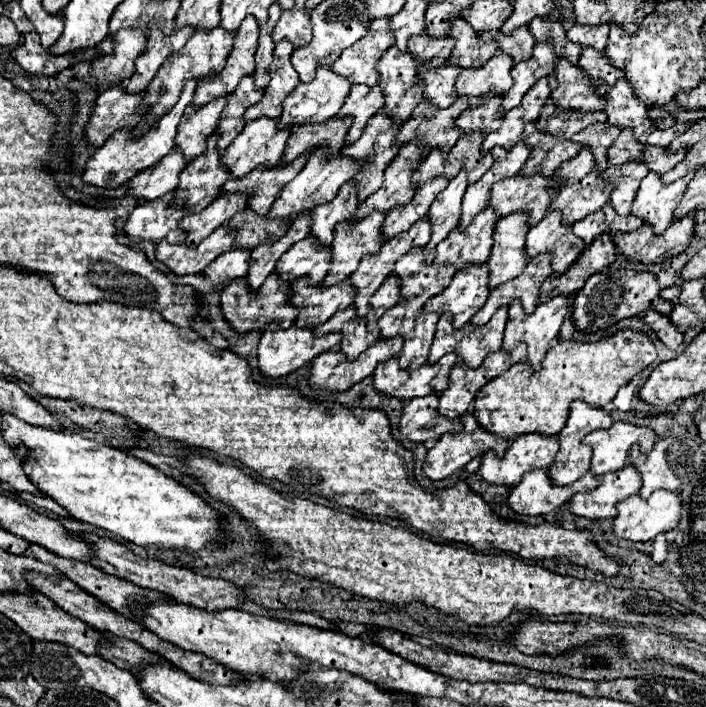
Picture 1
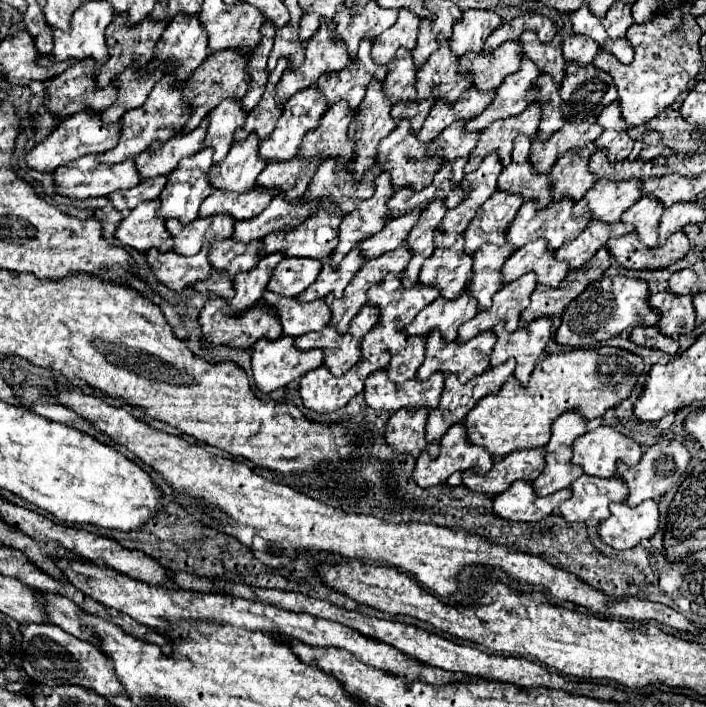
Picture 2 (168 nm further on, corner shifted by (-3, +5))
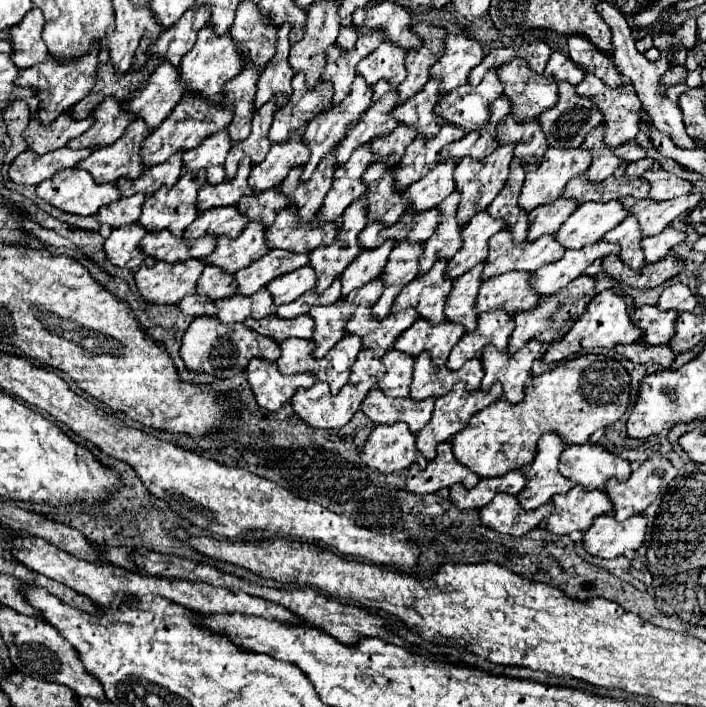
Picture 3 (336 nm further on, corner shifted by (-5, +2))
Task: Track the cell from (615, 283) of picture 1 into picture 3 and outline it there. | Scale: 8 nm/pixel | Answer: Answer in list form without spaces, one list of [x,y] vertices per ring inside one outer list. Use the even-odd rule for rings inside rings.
[[[603,291],[603,293],[595,295],[593,301],[589,301],[585,313],[575,321],[573,329],[565,335],[565,339],[551,343],[541,359],[545,363],[557,363],[557,361],[571,359],[573,355],[581,355],[585,349],[595,349],[595,347],[613,349],[619,343],[629,345],[629,343],[639,341],[641,329],[637,329],[637,325],[633,325],[631,313],[633,313],[631,297],[619,297],[619,295],[615,295],[615,291]]]

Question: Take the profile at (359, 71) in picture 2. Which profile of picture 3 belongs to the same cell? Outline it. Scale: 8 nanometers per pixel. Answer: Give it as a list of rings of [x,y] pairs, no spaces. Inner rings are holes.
[[[357,77],[351,85],[349,95],[337,107],[319,113],[319,117],[305,127],[303,139],[309,145],[311,157],[309,163],[303,167],[301,181],[311,177],[321,157],[329,153],[337,145],[337,141],[345,137],[347,127],[353,125],[353,121],[357,121],[357,117],[361,117],[365,109],[369,109],[369,101],[371,101],[371,87],[365,87],[363,81]]]

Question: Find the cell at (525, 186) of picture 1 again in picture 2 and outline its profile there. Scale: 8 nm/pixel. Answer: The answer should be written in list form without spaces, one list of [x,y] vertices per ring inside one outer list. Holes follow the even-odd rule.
[[[495,190],[467,226],[465,250],[471,254],[483,242],[493,242],[497,246],[503,246],[507,242],[507,228],[515,220],[515,214],[519,212],[521,204],[523,204],[521,194]]]

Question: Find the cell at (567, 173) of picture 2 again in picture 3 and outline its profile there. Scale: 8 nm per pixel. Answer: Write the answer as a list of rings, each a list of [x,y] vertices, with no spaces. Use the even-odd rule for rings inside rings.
[[[559,197],[551,205],[545,205],[529,213],[529,233],[525,241],[537,241],[541,235],[557,233],[557,229],[561,227],[561,221],[565,221],[565,217],[573,213],[573,209],[577,209],[573,201],[565,201],[563,197]]]

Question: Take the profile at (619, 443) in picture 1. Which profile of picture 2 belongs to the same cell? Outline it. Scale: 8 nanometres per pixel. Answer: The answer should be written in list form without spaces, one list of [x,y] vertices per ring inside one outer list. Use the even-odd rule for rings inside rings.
[[[605,424],[579,436],[573,444],[573,464],[579,464],[585,474],[599,478],[615,476],[617,460],[635,466],[641,460],[641,456],[641,444],[621,434],[617,428]]]

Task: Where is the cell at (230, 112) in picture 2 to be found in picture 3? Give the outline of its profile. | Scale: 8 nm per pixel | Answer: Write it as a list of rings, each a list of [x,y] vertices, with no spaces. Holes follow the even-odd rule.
[[[225,131],[215,133],[213,137],[207,137],[197,149],[191,149],[189,153],[183,153],[181,161],[187,171],[207,171],[207,183],[217,185],[225,179],[225,157],[231,149],[229,135]]]

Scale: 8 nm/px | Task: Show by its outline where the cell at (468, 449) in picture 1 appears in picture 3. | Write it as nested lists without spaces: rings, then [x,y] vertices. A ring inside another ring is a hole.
[[[451,443],[437,445],[437,457],[429,461],[423,471],[417,469],[417,465],[411,465],[405,477],[405,489],[415,495],[435,493],[455,483],[461,483],[465,489],[473,489],[479,483],[479,477],[473,471],[465,469],[461,463],[457,463],[451,451]]]

